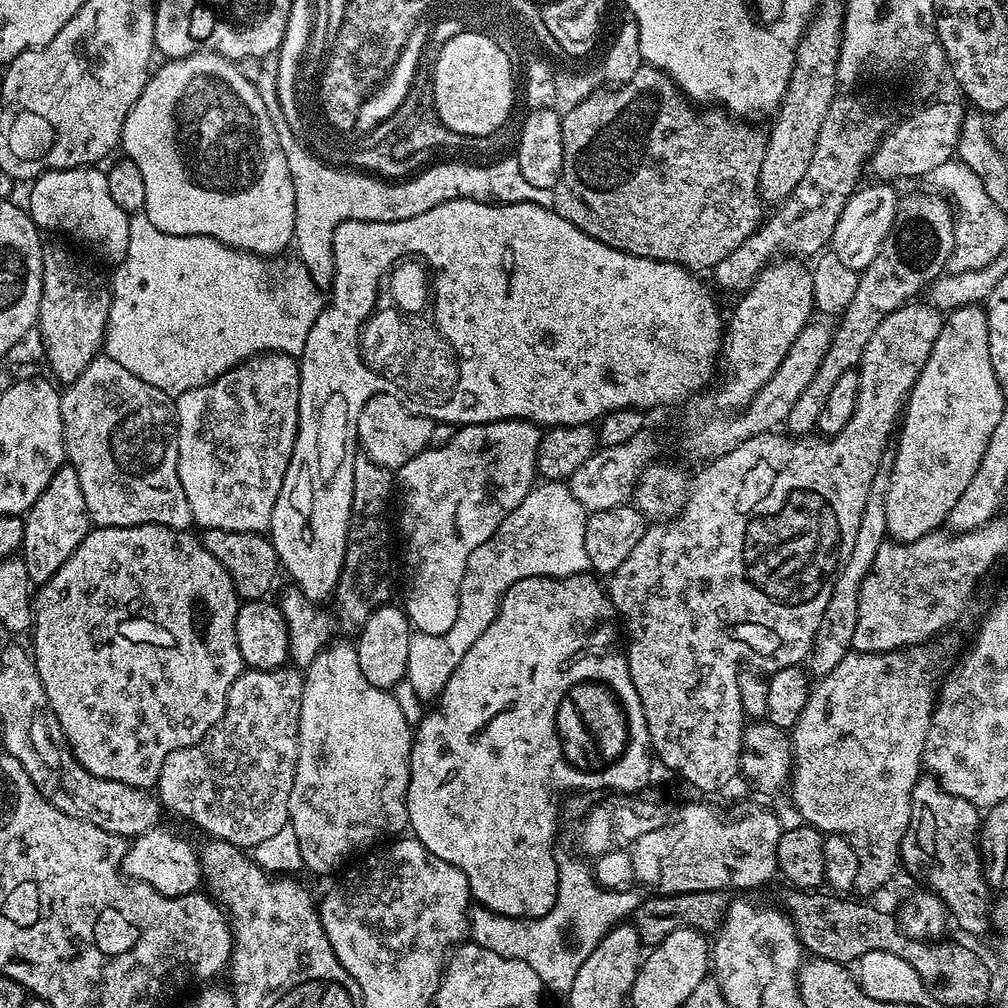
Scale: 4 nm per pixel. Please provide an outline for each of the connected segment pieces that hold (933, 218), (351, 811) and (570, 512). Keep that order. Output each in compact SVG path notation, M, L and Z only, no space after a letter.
M923 191L917 196L905 195L901 199L892 233L882 244L882 250L878 250L878 258L874 258L874 262L870 262L870 266L859 273L854 298L842 313L840 326L835 327L832 345L828 347L818 374L810 380L810 386L802 392L790 410L786 428L793 437L799 438L817 431L819 415L827 406L827 396L834 382L859 365L866 350L866 342L870 342L882 318L890 315L895 308L919 297L916 295L920 291L921 295L934 281L945 275L948 259L954 250L954 209L943 195Z
M329 643L323 652L318 653L303 673L298 756L288 799L288 822L294 828L303 867L320 876L334 871L355 848L367 849L409 827L408 783L413 725L406 722L391 691L366 682L366 674L362 674L362 666L358 666L355 643L336 643Z
M540 482L498 526L496 533L470 554L460 583L458 618L446 634L413 631L406 679L418 698L435 701L446 690L450 674L462 662L466 650L482 638L486 626L494 622L500 599L514 582L531 576L579 576L589 571L586 558L586 522L589 513L574 498L564 482Z

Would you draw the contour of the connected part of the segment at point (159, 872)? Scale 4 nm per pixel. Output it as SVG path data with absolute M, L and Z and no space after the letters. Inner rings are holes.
M165 826L146 830L128 845L124 861L120 863L121 873L128 880L140 880L163 896L191 896L202 884L202 869L197 845L175 836Z

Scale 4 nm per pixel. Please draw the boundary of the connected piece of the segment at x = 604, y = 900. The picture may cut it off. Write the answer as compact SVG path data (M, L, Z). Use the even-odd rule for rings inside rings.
M563 850L556 853L560 885L554 906L545 916L525 920L514 916L500 916L489 908L473 907L470 912L470 936L475 943L494 954L526 962L538 974L549 993L567 997L574 986L582 962L598 946L598 942L621 922L627 921L640 905L641 893L629 890L609 890L597 883L593 869L583 864L579 855L571 856Z

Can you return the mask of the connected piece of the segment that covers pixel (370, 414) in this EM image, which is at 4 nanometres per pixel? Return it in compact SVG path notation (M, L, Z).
M371 396L356 419L356 436L364 447L363 455L389 470L400 469L403 464L410 462L410 458L429 447L433 443L432 428L433 421L414 414L393 396Z

